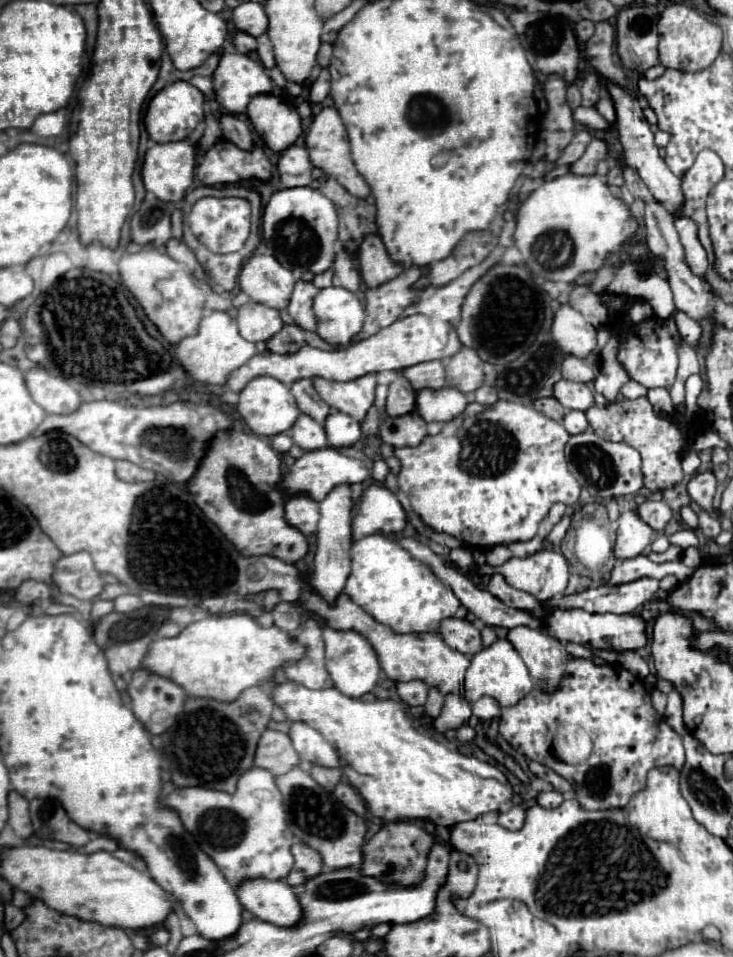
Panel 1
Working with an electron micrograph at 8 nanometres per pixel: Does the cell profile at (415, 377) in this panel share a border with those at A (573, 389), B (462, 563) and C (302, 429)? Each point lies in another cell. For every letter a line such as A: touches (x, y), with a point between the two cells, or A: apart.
A: apart
B: apart
C: apart

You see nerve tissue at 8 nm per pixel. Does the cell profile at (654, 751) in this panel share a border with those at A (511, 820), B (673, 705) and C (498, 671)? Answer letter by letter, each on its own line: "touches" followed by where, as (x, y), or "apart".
A: apart
B: touches (671, 726)
C: touches (518, 701)

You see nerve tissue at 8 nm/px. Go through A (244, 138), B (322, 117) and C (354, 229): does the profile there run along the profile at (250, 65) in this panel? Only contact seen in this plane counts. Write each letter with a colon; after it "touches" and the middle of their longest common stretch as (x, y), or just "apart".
A: touches (234, 114)
B: apart
C: apart

